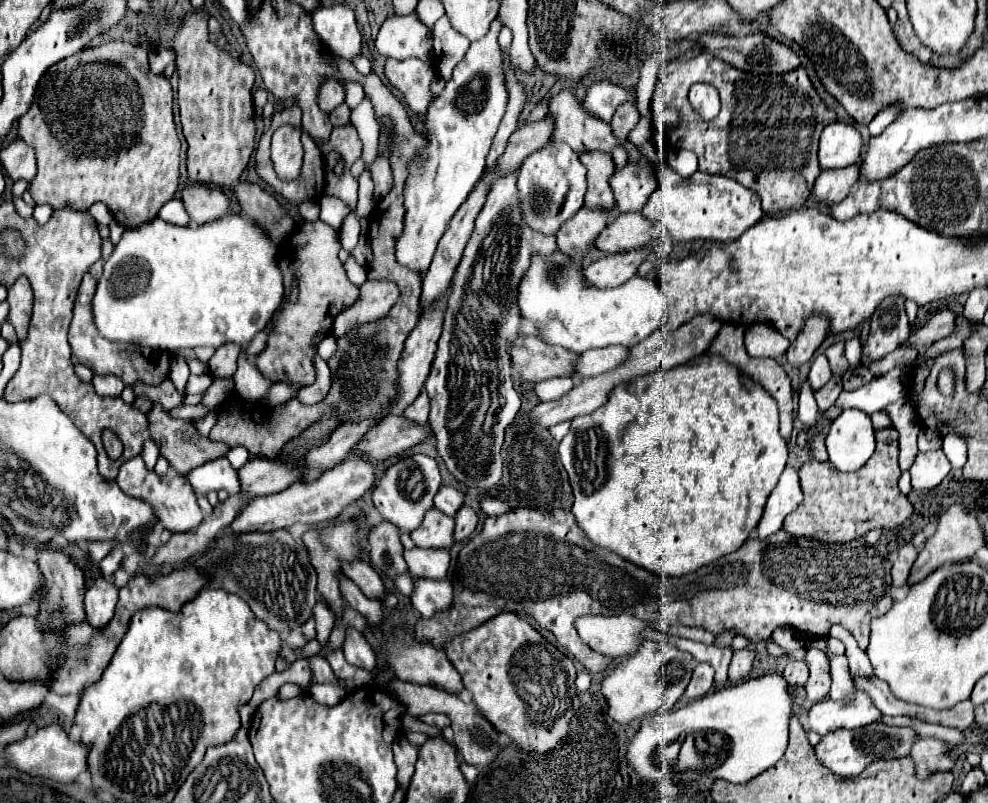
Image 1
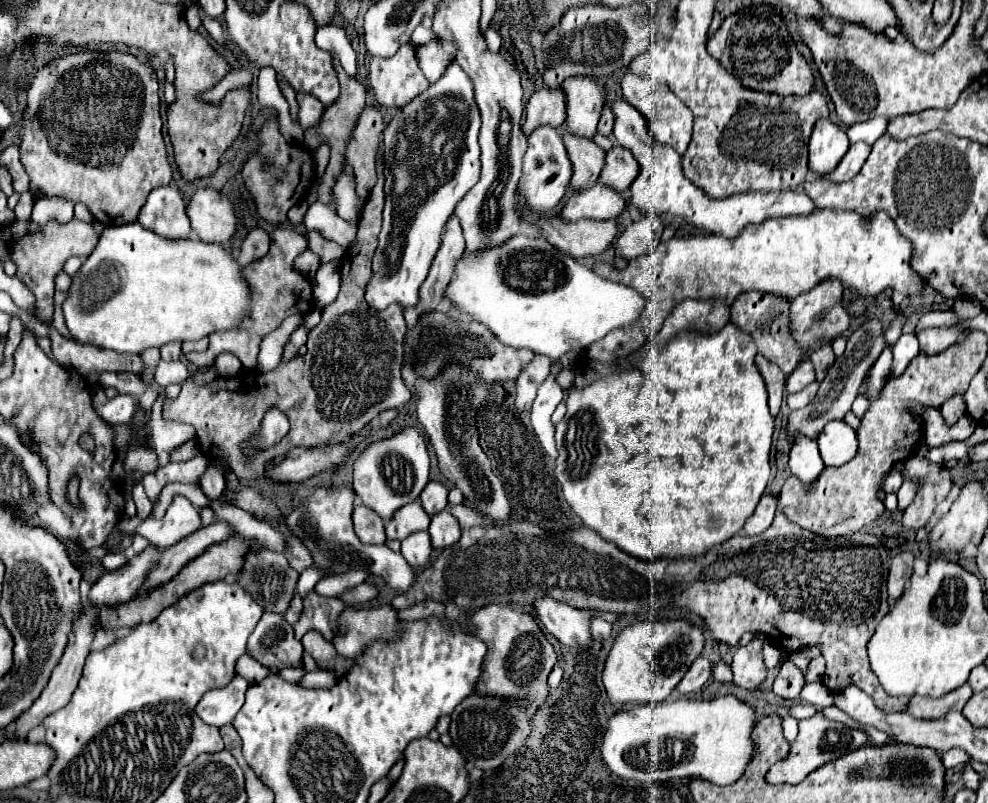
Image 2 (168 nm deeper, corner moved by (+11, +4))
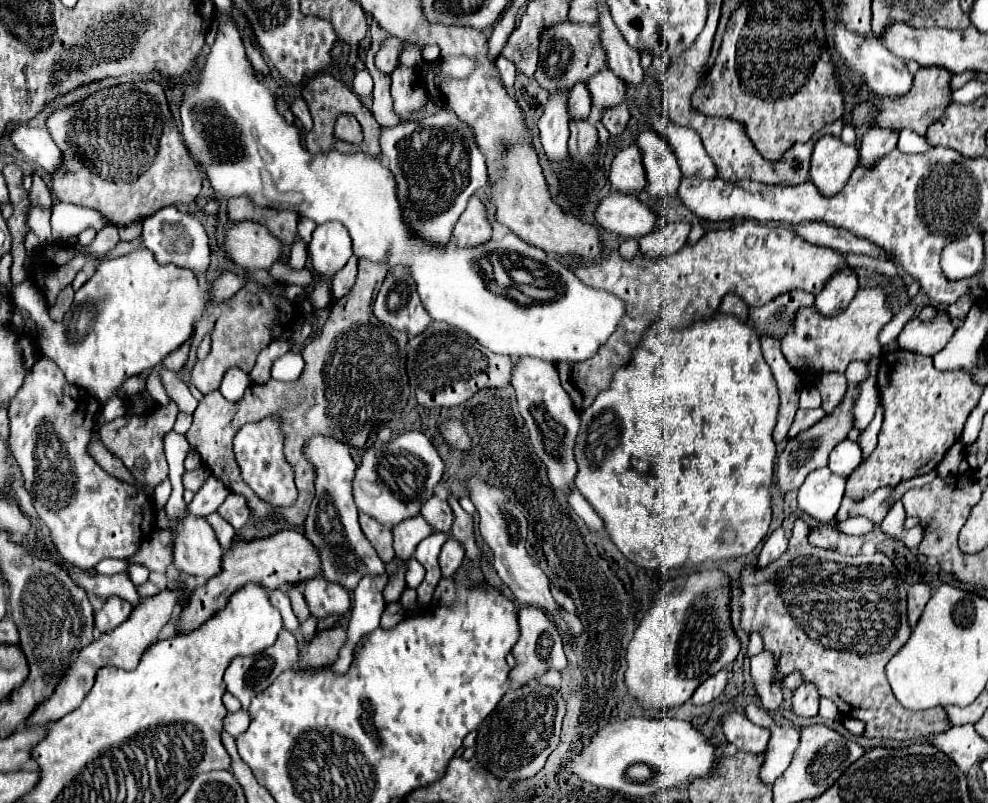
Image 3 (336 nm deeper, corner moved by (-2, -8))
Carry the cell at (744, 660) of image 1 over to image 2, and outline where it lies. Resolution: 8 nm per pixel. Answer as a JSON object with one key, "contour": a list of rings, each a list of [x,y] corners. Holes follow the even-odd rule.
{"contour":[[[757,637],[749,645],[737,649],[737,653],[733,655],[731,671],[733,671],[733,683],[737,683],[739,687],[753,689],[761,685],[767,671],[761,659],[761,641]]]}

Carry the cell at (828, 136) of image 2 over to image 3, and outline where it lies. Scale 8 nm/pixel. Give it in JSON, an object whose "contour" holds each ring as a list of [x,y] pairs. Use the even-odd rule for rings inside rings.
{"contour":[[[824,135],[816,141],[814,151],[812,151],[810,179],[824,197],[830,197],[834,193],[838,193],[842,189],[842,185],[846,185],[850,173],[854,171],[854,163],[858,163],[858,149],[854,145],[846,145],[838,137],[832,137],[832,135]]]}

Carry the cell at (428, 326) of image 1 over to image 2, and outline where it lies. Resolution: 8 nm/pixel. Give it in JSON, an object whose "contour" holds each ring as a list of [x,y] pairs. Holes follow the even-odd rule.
{"contour":[[[453,215],[447,221],[447,231],[445,231],[441,247],[433,259],[429,275],[427,275],[425,283],[421,285],[421,295],[419,295],[419,303],[417,303],[419,315],[435,311],[435,307],[443,301],[443,295],[451,281],[455,263],[457,263],[457,259],[461,259],[463,251],[465,251],[465,239],[463,239],[459,221]]]}

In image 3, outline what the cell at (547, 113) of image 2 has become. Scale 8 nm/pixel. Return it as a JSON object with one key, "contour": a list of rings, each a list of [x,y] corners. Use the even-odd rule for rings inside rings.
{"contour":[[[578,83],[570,89],[570,117],[578,117],[578,119],[588,119],[590,115],[590,107],[592,107],[592,99],[590,99],[590,91],[586,87],[586,83]]]}

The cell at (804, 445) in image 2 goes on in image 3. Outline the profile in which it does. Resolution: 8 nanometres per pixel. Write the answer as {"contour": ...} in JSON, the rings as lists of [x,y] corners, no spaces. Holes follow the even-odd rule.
{"contour":[[[816,469],[816,471],[812,471],[806,477],[806,481],[800,487],[800,491],[798,491],[798,509],[802,513],[806,513],[808,517],[812,517],[814,521],[818,521],[818,523],[828,523],[828,521],[832,523],[834,515],[838,513],[840,503],[842,503],[844,485],[846,485],[846,479],[834,475],[830,469]]]}

